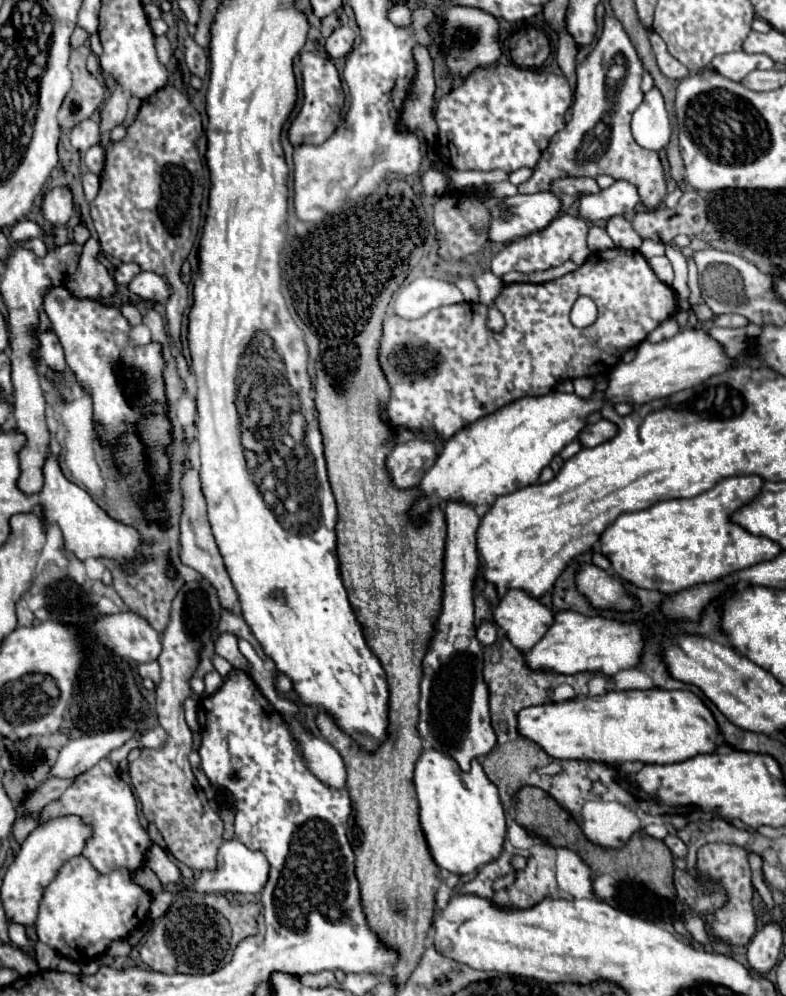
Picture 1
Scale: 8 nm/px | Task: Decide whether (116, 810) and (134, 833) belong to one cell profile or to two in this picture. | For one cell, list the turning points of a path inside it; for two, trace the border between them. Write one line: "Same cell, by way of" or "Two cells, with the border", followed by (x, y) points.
Same cell, by way of (128, 816)

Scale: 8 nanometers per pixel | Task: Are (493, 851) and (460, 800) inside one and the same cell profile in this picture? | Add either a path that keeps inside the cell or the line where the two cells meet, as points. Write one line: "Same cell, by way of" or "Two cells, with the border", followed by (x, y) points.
Same cell, by way of (478, 825)

